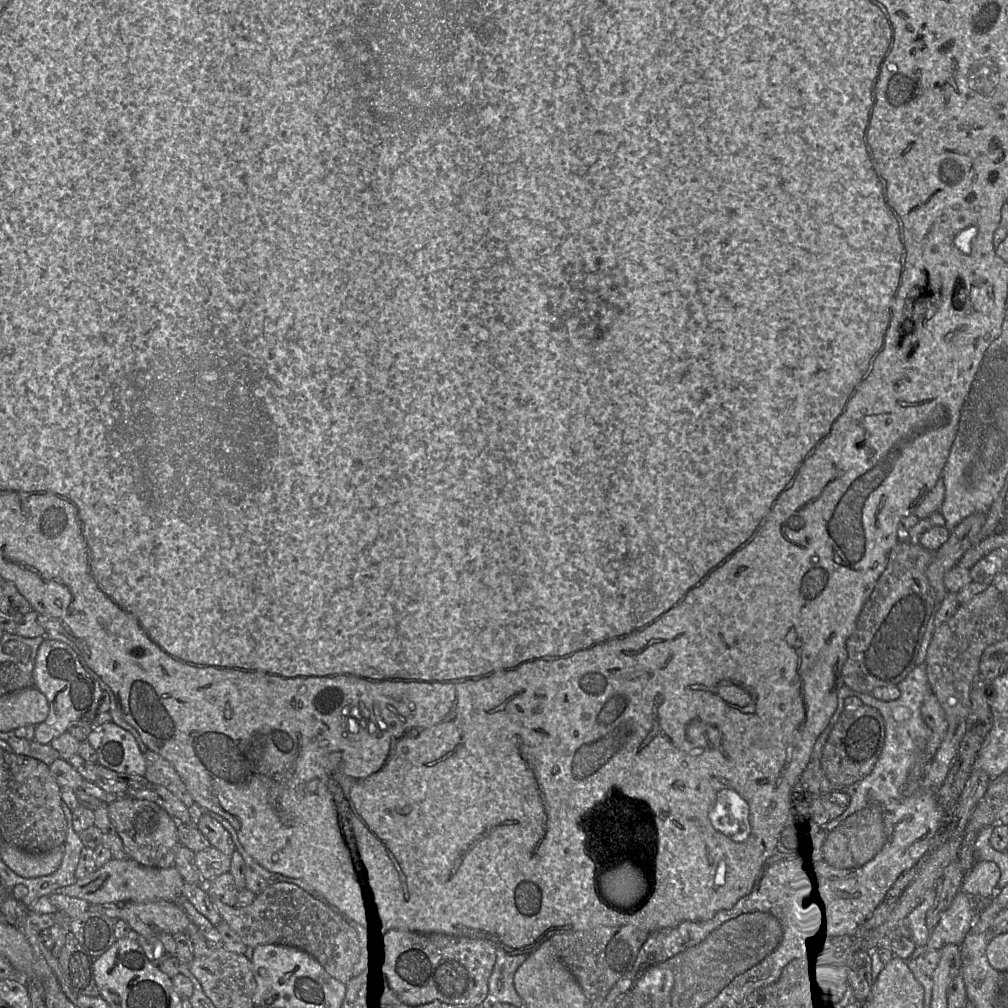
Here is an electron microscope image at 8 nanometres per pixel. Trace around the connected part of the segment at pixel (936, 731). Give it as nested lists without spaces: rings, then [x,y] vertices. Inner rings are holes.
[[[933,692],[925,698],[921,706],[921,714],[926,725],[932,731],[932,737],[927,744],[926,753],[934,758],[945,738],[948,723],[945,712]]]

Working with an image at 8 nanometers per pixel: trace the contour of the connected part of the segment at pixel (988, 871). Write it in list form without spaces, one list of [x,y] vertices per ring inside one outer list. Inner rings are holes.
[[[976,861],[965,875],[961,891],[967,896],[980,896],[991,899],[998,890],[1001,872],[993,861]]]

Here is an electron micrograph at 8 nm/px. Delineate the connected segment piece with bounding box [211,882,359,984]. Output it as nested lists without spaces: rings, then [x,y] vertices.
[[[283,882],[268,884],[256,895],[251,904],[244,907],[229,906],[216,898],[211,898],[211,901],[222,920],[227,922],[248,947],[254,948],[261,944],[295,947],[311,955],[331,977],[339,982],[346,984],[351,979],[353,967],[359,958],[359,943],[355,930],[328,904],[320,902],[296,885]]]

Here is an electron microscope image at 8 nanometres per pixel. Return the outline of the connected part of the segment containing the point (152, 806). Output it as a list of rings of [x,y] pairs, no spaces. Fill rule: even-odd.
[[[126,796],[110,803],[108,811],[128,858],[147,867],[174,867],[176,852],[182,844],[178,838],[178,822],[165,809],[155,802]]]

